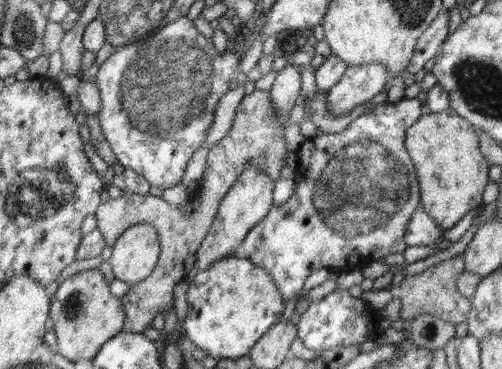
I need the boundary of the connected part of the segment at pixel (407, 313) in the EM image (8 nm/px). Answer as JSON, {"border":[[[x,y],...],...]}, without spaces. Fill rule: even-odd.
{"border":[[[458,255],[452,259],[441,261],[440,263],[429,267],[422,273],[416,275],[399,276],[396,285],[400,287],[400,300],[402,302],[400,323],[408,319],[414,319],[419,314],[431,314],[437,316],[454,326],[467,320],[471,301],[466,299],[456,289],[456,281],[461,272],[466,271],[464,268],[463,258]]]}

